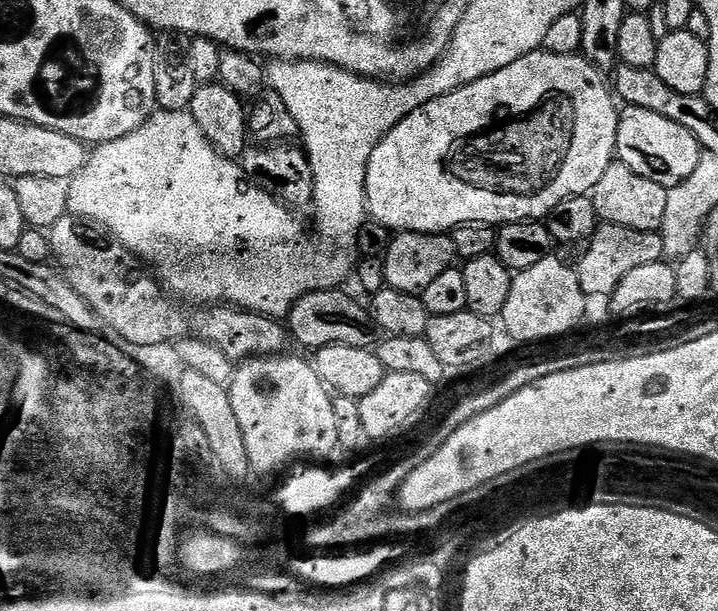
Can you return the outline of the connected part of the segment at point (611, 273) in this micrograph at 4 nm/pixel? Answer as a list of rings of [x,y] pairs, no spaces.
[[[601,223],[587,241],[588,249],[584,252],[580,264],[576,268],[576,277],[585,297],[604,296],[611,297],[612,292],[637,266],[650,266],[661,263],[665,259],[664,240],[659,232],[647,232],[646,230],[630,230],[626,226]]]

